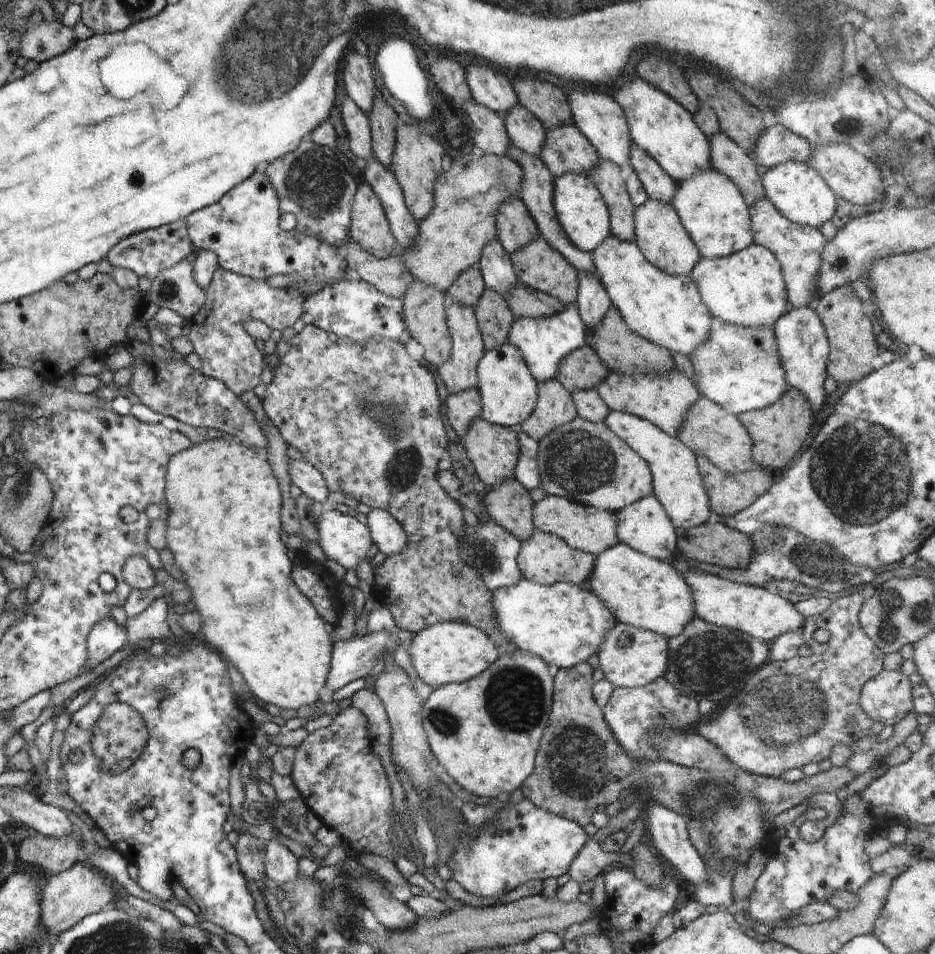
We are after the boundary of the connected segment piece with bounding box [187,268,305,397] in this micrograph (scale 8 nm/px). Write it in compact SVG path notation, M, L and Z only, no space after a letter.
M218 268L213 274L212 282L205 292L204 306L192 316L190 334L187 337L192 341L193 351L202 361L202 374L223 382L237 397L242 392L253 391L260 384L264 372L263 357L257 348L256 339L244 330L244 322L248 318L256 318L266 323L270 330L284 330L301 318L303 311L302 294L298 290L274 289L268 286L266 280L256 280L234 274L233 272Z

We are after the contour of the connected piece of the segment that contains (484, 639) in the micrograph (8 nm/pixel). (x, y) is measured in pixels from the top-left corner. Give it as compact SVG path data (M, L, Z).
M454 621L438 622L420 630L411 636L407 648L420 680L435 689L478 676L499 656L493 640L483 630Z

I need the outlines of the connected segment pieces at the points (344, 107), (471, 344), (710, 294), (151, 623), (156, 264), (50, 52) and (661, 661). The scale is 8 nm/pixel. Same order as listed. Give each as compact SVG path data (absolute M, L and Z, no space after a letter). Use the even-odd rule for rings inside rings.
M343 96L338 102L350 140L350 150L357 156L358 163L362 164L373 156L372 130L367 114L348 96Z
M448 299L446 324L452 339L452 348L450 358L438 366L438 373L446 384L449 393L456 394L456 392L462 392L468 388L477 388L479 382L477 366L479 360L484 356L485 350L482 334L480 334L478 321L475 317L475 310L470 306L462 306L462 304L456 304L456 302Z
M752 243L722 258L701 258L690 275L708 312L722 322L734 326L772 327L774 322L791 308L782 276L782 267L776 256L759 244Z
M167 597L157 598L142 613L134 616L126 616L125 623L128 632L128 644L136 644L142 642L146 638L163 643L175 641L166 617L168 616Z
M185 219L177 220L172 224L150 228L144 232L136 232L132 236L122 238L118 244L114 244L112 250L106 254L106 258L111 262L114 268L125 268L134 272L139 278L153 279L167 268L176 266L178 262L186 260L192 252L192 243L190 242L188 227Z
M41 15L33 24L26 24L20 36L20 54L41 63L63 55L79 42L80 36L76 35L74 28Z
M617 622L610 628L600 648L596 650L599 658L599 668L604 676L618 688L638 688L654 682L656 678L664 677L668 668L668 638L634 628Z

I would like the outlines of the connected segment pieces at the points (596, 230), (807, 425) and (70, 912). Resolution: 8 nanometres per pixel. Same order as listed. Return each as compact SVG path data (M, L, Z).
M566 172L555 178L553 201L562 230L582 252L593 252L611 235L608 207L588 174Z
M787 387L778 402L760 410L745 412L737 417L752 436L752 460L755 460L762 469L785 470L802 452L802 444L812 428L814 412L800 390Z
M81 859L72 868L45 878L40 890L40 904L44 928L51 937L74 927L88 915L100 912L112 900L110 882L102 876L104 874L94 874L88 870L87 863Z

